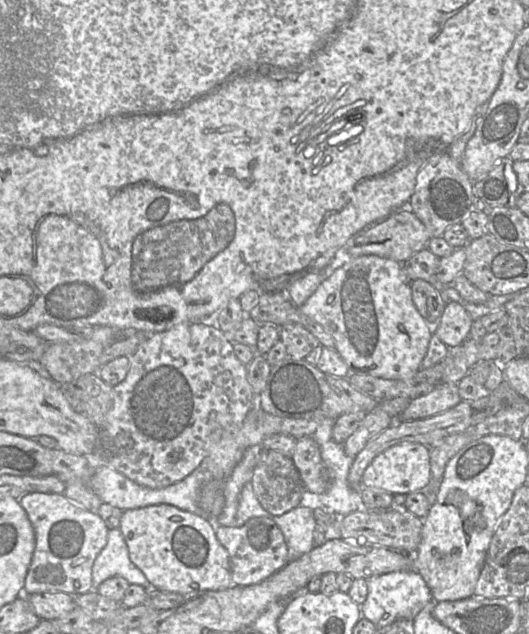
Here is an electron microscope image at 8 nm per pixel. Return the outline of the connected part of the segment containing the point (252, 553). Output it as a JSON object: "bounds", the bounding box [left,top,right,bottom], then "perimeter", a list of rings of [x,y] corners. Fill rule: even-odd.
{"bounds":[216,517,288,585],"perimeter":[[[254,517],[240,527],[217,526],[216,537],[229,554],[232,585],[255,585],[267,579],[288,562],[288,548],[277,524],[266,517]]]}

